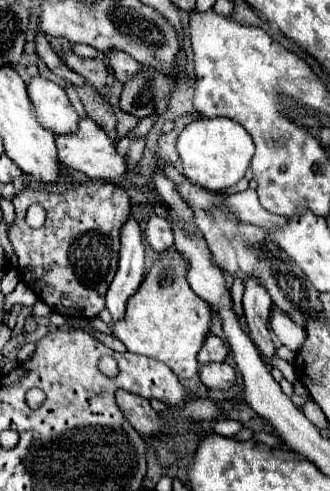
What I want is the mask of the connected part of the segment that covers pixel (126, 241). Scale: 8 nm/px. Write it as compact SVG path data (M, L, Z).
M129 219L121 231L119 269L113 283L107 289L107 309L113 321L123 319L127 299L139 289L145 273L145 247L141 227L135 219Z

